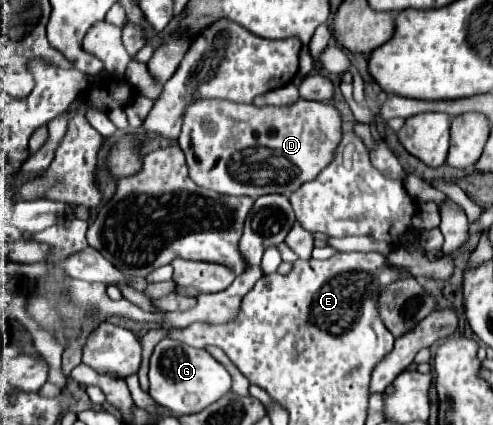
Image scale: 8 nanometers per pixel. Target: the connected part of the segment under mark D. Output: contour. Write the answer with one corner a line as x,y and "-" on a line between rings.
299,98
291,106
241,106
229,100
197,100
187,108
183,130
177,144
187,156
189,178
197,186
207,190
217,190
227,196
249,196
259,198
263,194
285,194
289,196
297,186
317,178
317,174
329,166
333,152
341,142
341,114
333,104
311,102

